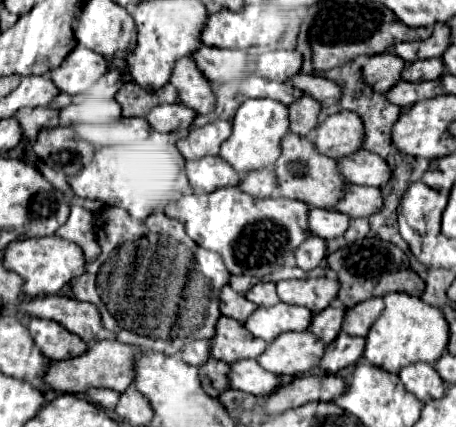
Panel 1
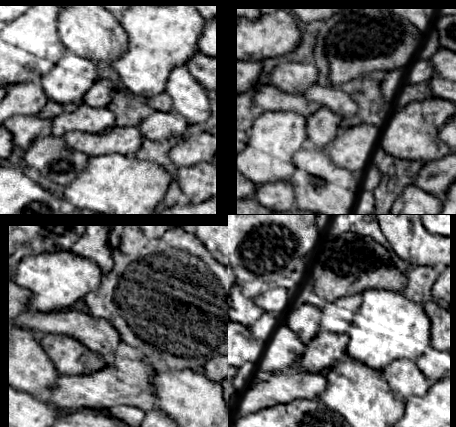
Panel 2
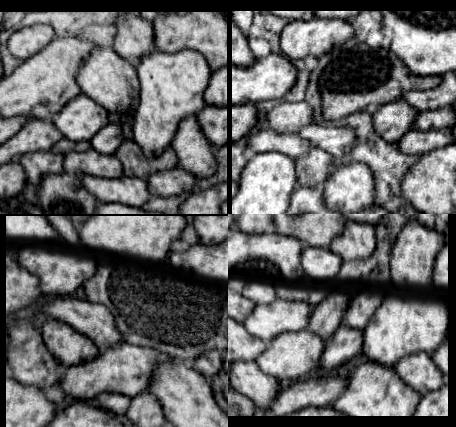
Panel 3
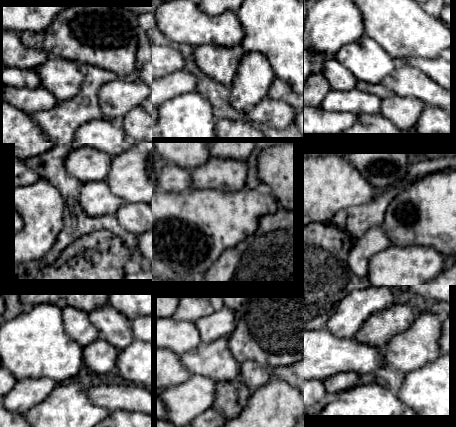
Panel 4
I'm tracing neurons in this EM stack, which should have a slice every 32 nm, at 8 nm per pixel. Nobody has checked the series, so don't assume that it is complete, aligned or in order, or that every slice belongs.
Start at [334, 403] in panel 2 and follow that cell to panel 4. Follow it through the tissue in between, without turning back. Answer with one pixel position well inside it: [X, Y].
[61, 423]

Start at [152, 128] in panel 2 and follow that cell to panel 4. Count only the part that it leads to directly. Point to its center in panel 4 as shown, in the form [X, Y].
[276, 114]

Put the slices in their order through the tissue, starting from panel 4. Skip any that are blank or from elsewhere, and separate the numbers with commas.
4, 3, 1, 2

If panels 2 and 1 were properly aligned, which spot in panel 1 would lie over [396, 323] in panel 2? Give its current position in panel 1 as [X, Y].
[412, 326]

